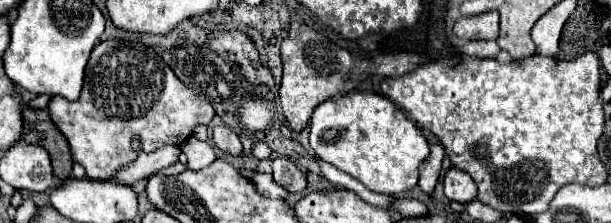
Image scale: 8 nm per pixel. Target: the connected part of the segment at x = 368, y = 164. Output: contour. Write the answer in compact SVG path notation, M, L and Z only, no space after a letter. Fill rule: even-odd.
M350 92L314 108L310 146L316 156L354 176L372 192L398 196L418 184L418 164L428 156L428 140L418 126L388 98L372 92Z

